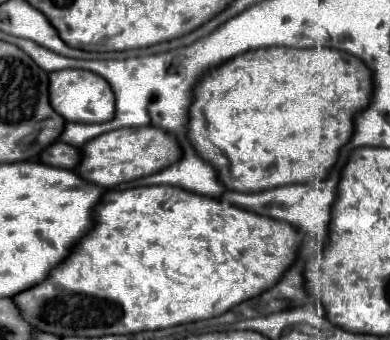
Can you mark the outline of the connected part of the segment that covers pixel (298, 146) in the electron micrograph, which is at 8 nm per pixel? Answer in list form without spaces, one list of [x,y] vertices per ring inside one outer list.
[[[258,48],[210,70],[194,88],[188,138],[196,152],[210,162],[228,190],[258,192],[274,186],[302,184],[328,178],[340,148],[350,142],[354,118],[370,104],[374,84],[366,64],[334,48]]]

